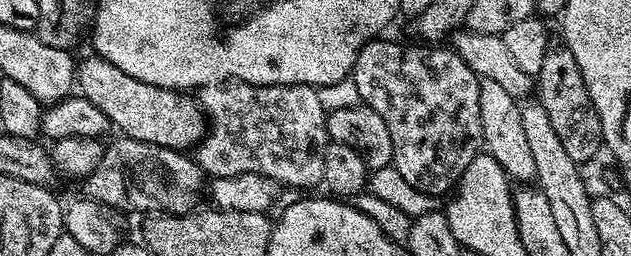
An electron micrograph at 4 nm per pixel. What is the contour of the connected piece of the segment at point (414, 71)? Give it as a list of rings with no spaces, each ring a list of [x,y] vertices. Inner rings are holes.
[[[380,41],[367,42],[352,66],[350,76],[354,84],[358,84],[361,103],[382,116],[390,132],[392,165],[402,180],[406,180],[408,190],[425,196],[447,195],[482,146],[482,116],[478,112],[480,78],[452,48],[443,50],[444,46],[440,44],[399,46],[396,42]]]

